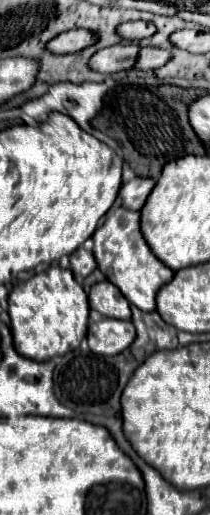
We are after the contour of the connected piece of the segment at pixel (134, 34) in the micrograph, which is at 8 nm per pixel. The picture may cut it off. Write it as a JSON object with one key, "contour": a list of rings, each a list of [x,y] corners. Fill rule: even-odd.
{"contour":[[[129,21],[129,23],[123,23],[119,25],[119,35],[125,37],[125,39],[131,39],[131,41],[139,41],[139,39],[145,39],[145,37],[151,37],[155,35],[155,25],[153,23],[145,23],[145,21]]]}

